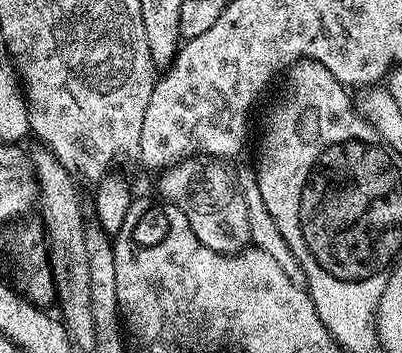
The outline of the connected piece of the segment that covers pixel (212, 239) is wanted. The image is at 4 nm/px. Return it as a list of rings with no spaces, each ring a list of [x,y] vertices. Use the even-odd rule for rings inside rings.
[[[187,159],[180,165],[175,165],[163,172],[158,181],[158,189],[161,200],[180,207],[184,211],[184,219],[192,227],[196,239],[204,243],[217,253],[229,253],[231,255],[242,252],[251,244],[250,231],[248,227],[248,203],[244,203],[242,189],[238,186],[238,179],[235,170],[230,170],[229,164],[223,163],[218,159]]]

